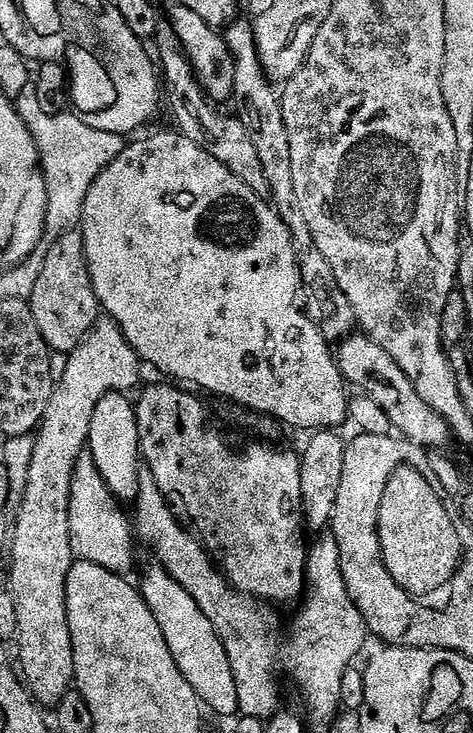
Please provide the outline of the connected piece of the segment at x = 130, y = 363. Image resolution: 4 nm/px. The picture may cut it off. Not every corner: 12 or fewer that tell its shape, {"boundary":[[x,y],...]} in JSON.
{"boundary":[[99,321],[34,438],[10,576],[69,576],[73,474],[138,352]]}

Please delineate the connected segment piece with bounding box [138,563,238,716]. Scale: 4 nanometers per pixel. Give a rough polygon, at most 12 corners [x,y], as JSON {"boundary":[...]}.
{"boundary":[[159,563],[138,587],[201,703],[235,715],[228,654]]}

